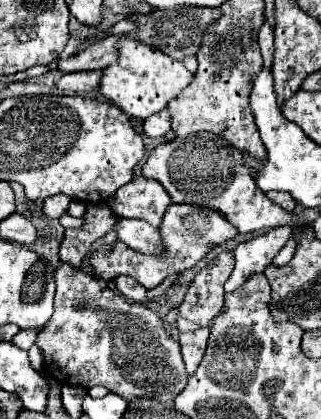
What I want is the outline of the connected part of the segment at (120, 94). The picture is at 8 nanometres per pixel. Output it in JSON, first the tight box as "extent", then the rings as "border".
{"extent":[100,35,194,119],"border":[[[122,35],[122,39],[118,39],[118,61],[102,69],[100,93],[110,103],[120,107],[128,117],[146,119],[166,109],[170,99],[174,99],[178,91],[190,85],[192,77],[194,75],[180,61],[172,59],[160,49],[138,39],[130,39],[128,35]]]}

